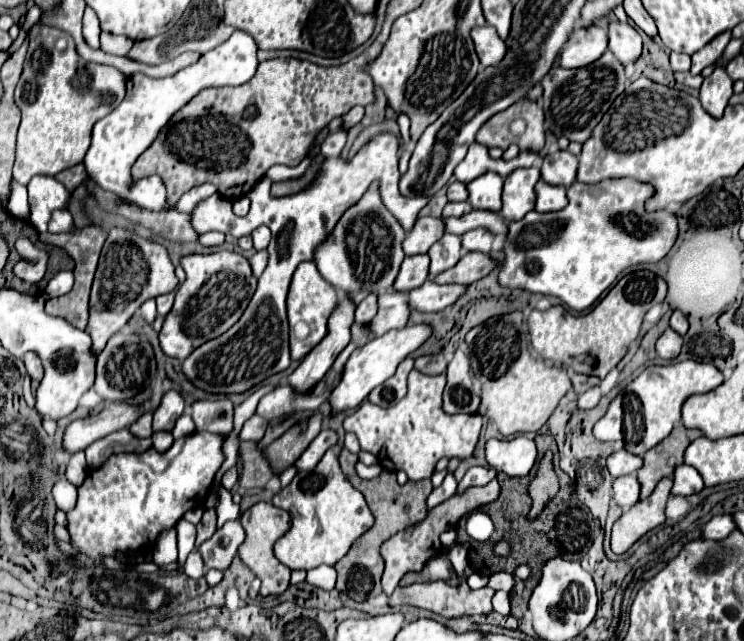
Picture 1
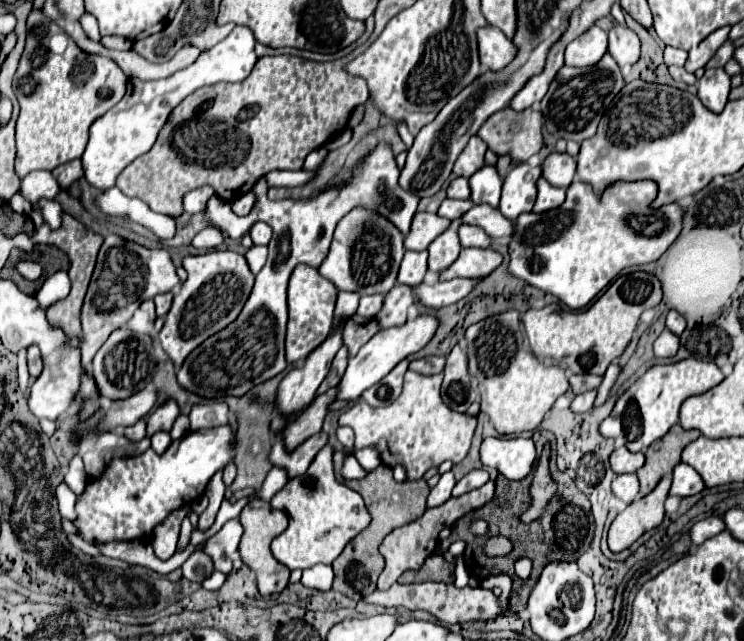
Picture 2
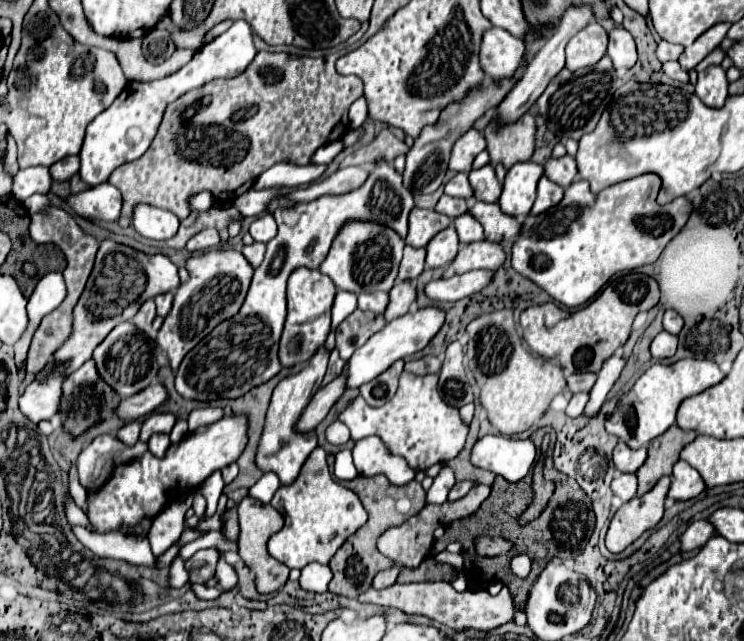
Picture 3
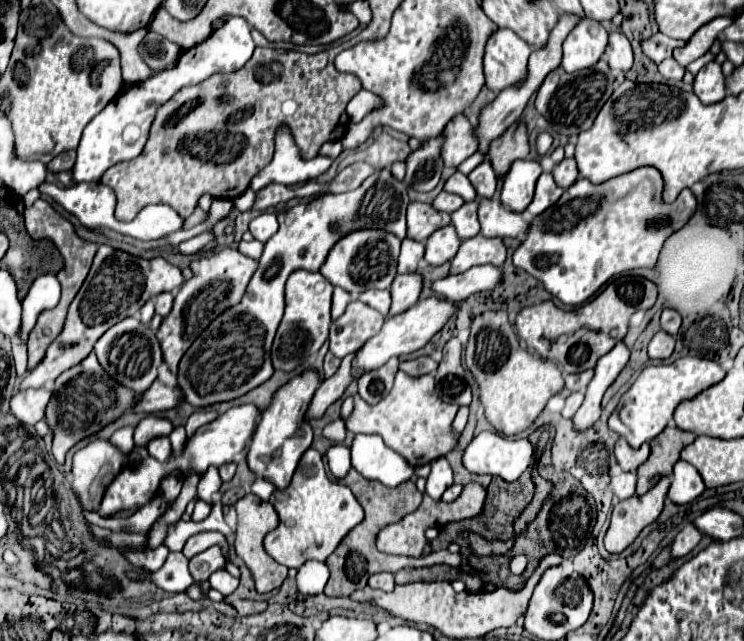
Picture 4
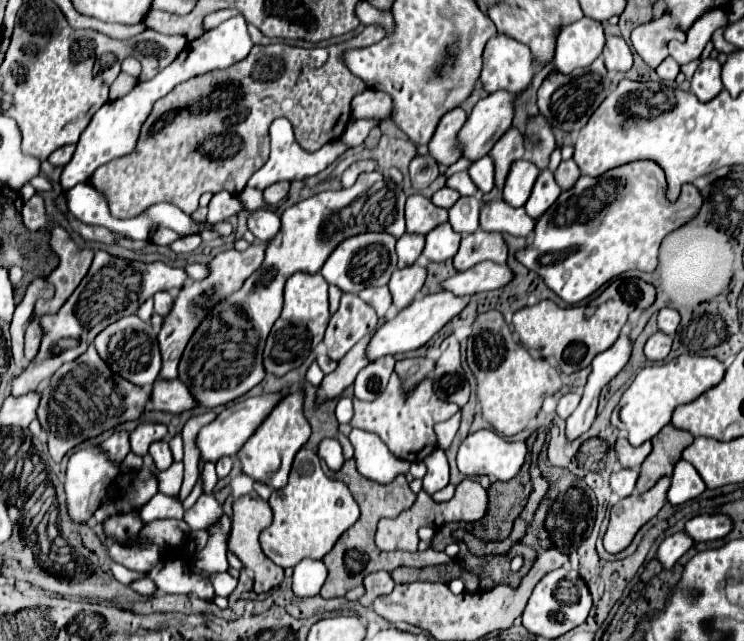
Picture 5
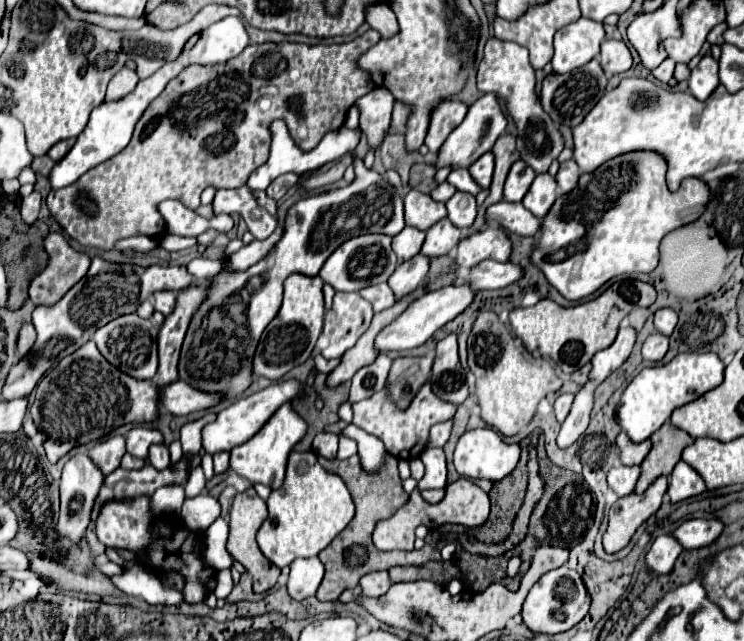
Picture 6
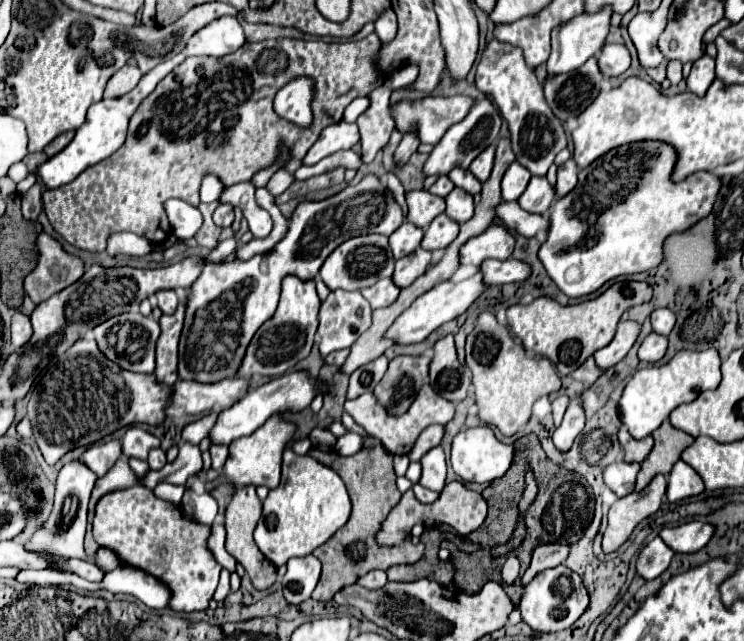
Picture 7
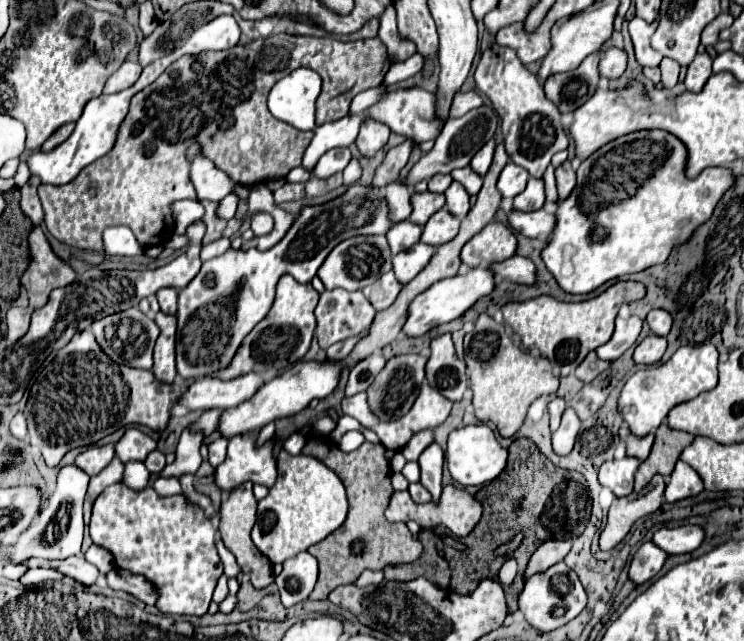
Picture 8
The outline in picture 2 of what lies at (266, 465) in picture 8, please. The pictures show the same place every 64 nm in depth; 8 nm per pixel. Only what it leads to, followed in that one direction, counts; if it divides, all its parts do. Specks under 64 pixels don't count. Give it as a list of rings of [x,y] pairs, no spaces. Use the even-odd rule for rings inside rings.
[[[346,318],[332,330],[332,334],[310,352],[302,368],[290,370],[278,386],[278,410],[280,414],[292,414],[304,410],[314,399],[318,386],[328,374],[332,358],[342,348],[342,332]],[[282,434],[276,436],[276,442],[272,446],[270,452],[270,460],[274,466],[282,466],[288,470],[288,476],[294,478],[298,474],[304,474],[312,460],[316,458],[316,454],[328,444],[328,434],[314,434],[312,438],[308,438],[302,446],[298,446],[298,450],[294,450],[292,454],[284,452],[284,444],[282,444]]]

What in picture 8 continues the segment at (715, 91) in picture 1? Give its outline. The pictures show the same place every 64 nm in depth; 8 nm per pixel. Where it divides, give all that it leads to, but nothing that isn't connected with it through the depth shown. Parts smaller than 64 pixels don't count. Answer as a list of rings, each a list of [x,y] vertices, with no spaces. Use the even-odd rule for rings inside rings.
[[[698,54],[694,62],[688,66],[684,84],[690,92],[702,92],[702,86],[710,76],[712,76],[712,58],[708,54]]]

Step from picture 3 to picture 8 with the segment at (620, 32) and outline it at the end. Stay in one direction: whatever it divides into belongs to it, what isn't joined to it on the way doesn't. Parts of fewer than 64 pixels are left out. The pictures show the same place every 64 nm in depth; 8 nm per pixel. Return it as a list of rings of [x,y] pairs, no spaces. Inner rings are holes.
[[[610,46],[600,56],[600,66],[598,66],[600,68],[600,76],[610,78],[610,80],[612,78],[620,78],[624,74],[624,70],[626,70],[626,64],[628,64],[626,50]]]

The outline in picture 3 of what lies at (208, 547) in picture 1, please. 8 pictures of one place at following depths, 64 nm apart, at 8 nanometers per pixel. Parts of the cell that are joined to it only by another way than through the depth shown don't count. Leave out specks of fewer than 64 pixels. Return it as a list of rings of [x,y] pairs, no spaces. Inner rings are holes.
[[[228,520],[220,532],[224,534],[224,538],[226,538],[226,540],[230,540],[230,542],[236,542],[236,540],[238,540],[238,534],[240,534],[238,520]],[[220,554],[220,560],[218,560],[218,568],[216,568],[216,578],[220,580],[220,588],[222,590],[228,590],[236,584],[236,572],[234,568],[226,562],[224,554]]]

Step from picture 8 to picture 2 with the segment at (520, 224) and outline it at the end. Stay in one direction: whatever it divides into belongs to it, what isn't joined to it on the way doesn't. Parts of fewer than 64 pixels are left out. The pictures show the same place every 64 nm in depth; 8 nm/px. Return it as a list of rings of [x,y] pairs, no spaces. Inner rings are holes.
[[[472,206],[472,210],[468,210],[454,224],[456,226],[462,226],[462,224],[480,226],[492,238],[500,238],[500,236],[510,238],[510,234],[512,234],[512,222],[508,218],[502,218],[500,210],[492,208],[492,206]]]

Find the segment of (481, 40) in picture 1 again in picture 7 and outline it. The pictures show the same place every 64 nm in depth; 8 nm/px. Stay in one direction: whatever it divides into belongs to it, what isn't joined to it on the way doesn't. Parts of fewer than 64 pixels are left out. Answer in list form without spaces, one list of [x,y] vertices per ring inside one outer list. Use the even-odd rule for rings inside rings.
[[[498,40],[488,42],[476,70],[476,88],[494,100],[502,118],[508,122],[516,160],[532,174],[546,176],[556,154],[566,148],[566,132],[562,124],[558,124],[558,118],[554,118],[552,110],[546,106],[542,86],[538,84],[534,70],[526,66],[524,52],[518,50],[518,46]]]

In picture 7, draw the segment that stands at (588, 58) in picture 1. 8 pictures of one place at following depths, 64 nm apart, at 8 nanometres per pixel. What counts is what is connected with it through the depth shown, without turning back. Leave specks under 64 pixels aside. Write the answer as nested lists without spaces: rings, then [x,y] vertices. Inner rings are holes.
[[[604,8],[598,14],[580,14],[578,18],[558,26],[552,30],[552,54],[548,58],[548,74],[566,74],[576,68],[580,68],[588,58],[596,56],[606,40],[608,28],[610,28],[610,10]]]

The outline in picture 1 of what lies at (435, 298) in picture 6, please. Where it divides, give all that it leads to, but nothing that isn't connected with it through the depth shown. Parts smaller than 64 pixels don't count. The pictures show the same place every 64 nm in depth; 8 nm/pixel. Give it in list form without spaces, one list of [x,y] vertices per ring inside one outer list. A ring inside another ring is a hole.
[[[420,324],[420,326],[406,326],[404,330],[390,330],[380,338],[374,338],[372,342],[366,342],[362,348],[356,348],[352,352],[352,356],[346,362],[346,368],[342,372],[342,380],[340,384],[332,390],[328,404],[330,404],[330,416],[338,416],[340,412],[346,410],[354,410],[358,408],[370,394],[370,390],[374,390],[376,386],[380,386],[382,382],[386,382],[390,376],[394,376],[398,364],[410,354],[414,352],[426,338],[430,336],[430,326]]]

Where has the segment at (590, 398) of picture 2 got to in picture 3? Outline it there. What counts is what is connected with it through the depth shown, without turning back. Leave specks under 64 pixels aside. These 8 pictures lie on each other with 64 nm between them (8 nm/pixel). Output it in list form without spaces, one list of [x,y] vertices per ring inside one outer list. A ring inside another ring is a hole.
[[[586,392],[574,394],[572,400],[570,400],[570,404],[568,404],[568,408],[566,408],[566,414],[568,416],[580,416],[584,412],[586,404],[588,404],[588,398],[590,398],[590,394],[586,394]]]

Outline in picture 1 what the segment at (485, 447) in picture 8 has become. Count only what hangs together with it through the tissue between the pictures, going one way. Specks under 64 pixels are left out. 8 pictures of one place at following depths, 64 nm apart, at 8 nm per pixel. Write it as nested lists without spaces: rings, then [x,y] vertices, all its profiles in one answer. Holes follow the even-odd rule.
[[[526,436],[514,440],[488,440],[486,460],[508,476],[526,476],[536,462],[536,444]]]

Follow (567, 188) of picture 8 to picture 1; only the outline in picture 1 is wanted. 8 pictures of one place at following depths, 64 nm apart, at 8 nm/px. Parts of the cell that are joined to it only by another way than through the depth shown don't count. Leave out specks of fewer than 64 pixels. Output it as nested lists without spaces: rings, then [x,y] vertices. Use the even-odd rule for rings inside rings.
[[[558,150],[554,154],[546,154],[542,162],[542,180],[554,186],[570,186],[576,180],[578,158],[568,150]]]

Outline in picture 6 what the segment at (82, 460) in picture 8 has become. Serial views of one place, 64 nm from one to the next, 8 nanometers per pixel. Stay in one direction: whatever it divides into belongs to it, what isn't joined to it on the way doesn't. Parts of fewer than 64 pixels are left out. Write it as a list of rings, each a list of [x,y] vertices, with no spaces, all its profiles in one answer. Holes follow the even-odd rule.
[[[112,436],[112,438],[96,444],[90,450],[90,456],[94,458],[94,462],[98,462],[98,466],[102,466],[102,470],[106,470],[106,474],[114,472],[120,466],[120,460],[124,454],[126,454],[124,436]]]

